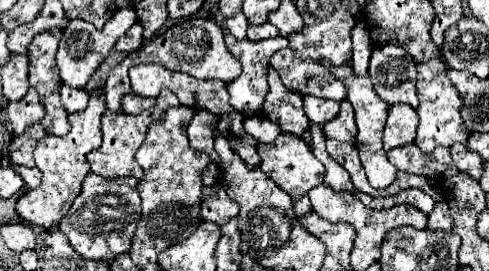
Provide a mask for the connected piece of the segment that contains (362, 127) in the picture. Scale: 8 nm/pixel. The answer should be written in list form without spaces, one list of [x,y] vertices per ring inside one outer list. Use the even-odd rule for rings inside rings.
[[[341,64],[341,66],[331,66],[329,72],[341,80],[347,88],[347,100],[353,104],[353,110],[355,110],[355,120],[357,120],[357,128],[359,128],[359,134],[357,134],[357,140],[355,140],[355,146],[359,150],[359,158],[361,158],[361,164],[365,168],[365,174],[369,178],[369,184],[373,188],[387,188],[393,180],[395,180],[395,174],[397,174],[397,168],[393,164],[387,162],[387,156],[385,156],[385,150],[383,150],[383,144],[381,144],[381,136],[383,136],[383,126],[385,126],[385,120],[387,120],[387,110],[389,106],[373,92],[373,84],[369,80],[369,76],[355,76],[351,72],[351,66],[349,64]]]

